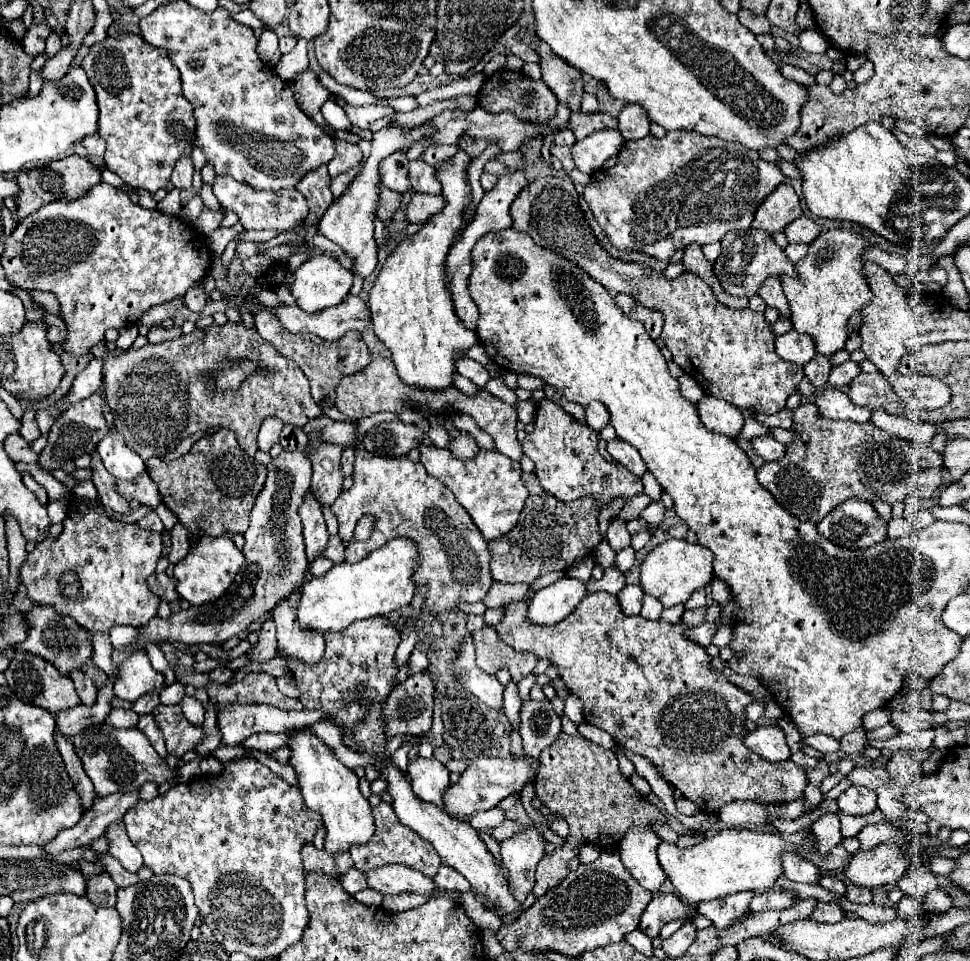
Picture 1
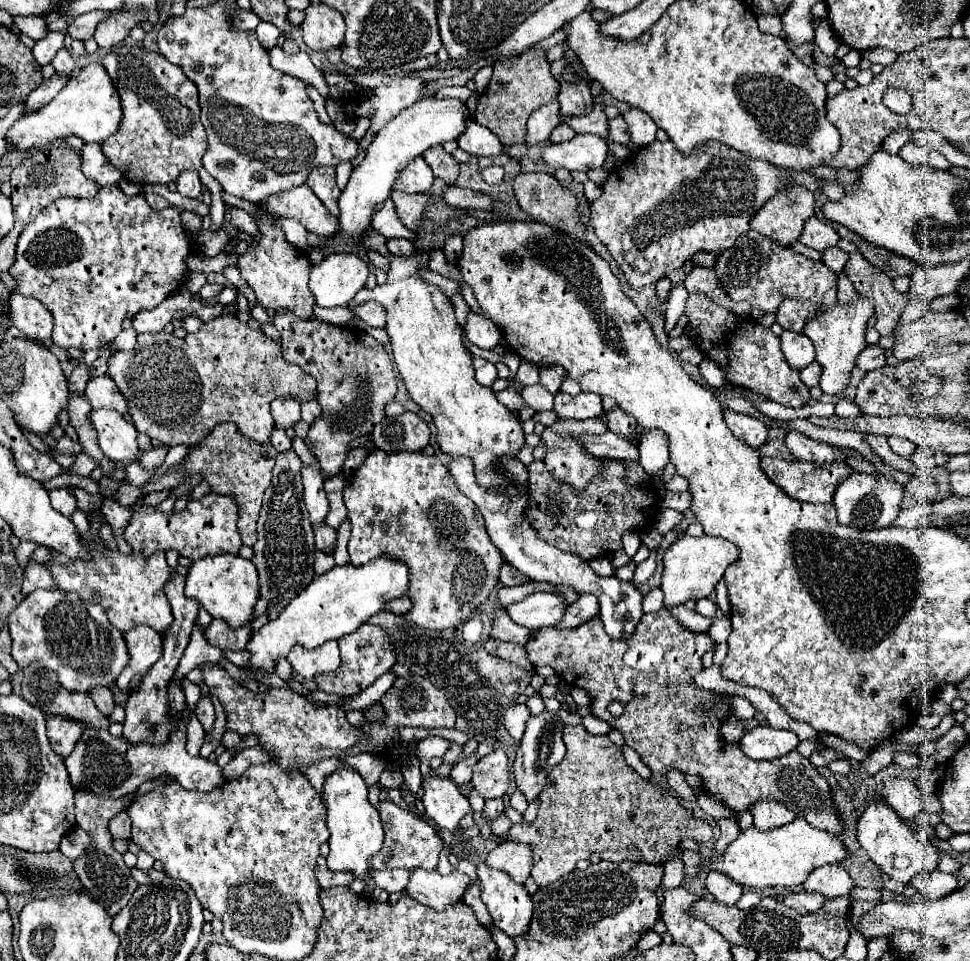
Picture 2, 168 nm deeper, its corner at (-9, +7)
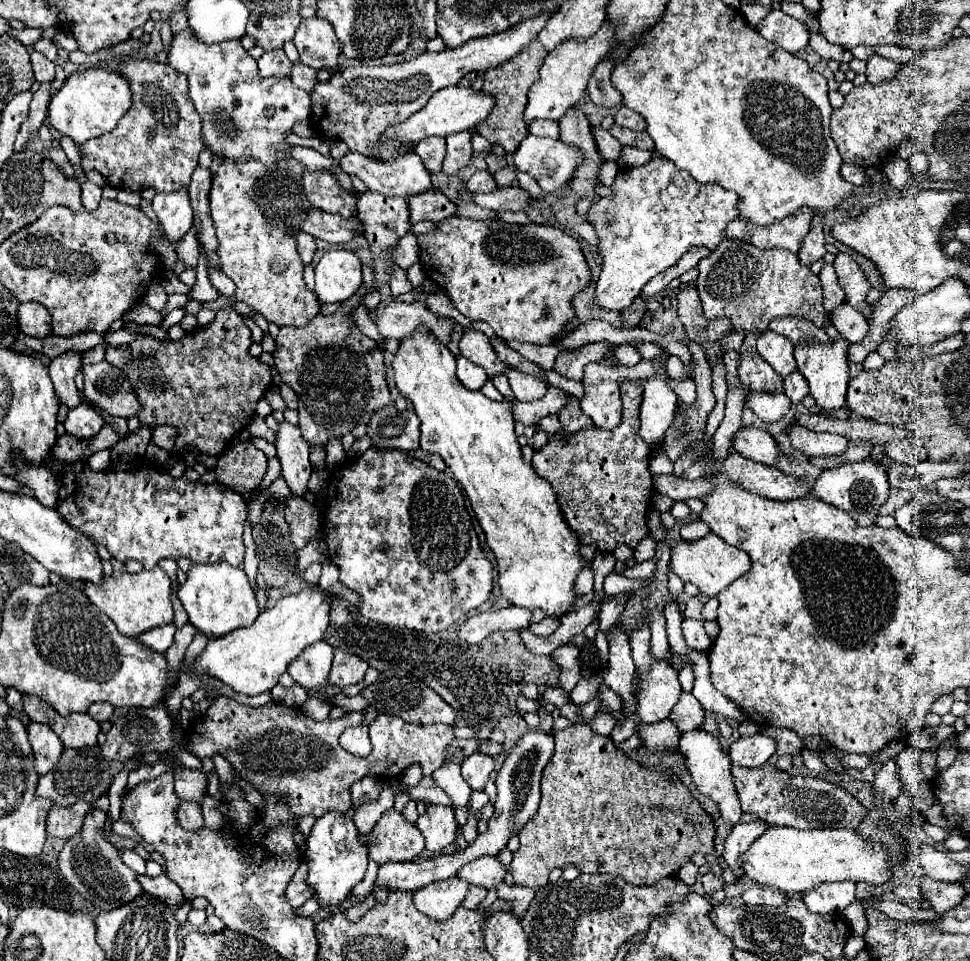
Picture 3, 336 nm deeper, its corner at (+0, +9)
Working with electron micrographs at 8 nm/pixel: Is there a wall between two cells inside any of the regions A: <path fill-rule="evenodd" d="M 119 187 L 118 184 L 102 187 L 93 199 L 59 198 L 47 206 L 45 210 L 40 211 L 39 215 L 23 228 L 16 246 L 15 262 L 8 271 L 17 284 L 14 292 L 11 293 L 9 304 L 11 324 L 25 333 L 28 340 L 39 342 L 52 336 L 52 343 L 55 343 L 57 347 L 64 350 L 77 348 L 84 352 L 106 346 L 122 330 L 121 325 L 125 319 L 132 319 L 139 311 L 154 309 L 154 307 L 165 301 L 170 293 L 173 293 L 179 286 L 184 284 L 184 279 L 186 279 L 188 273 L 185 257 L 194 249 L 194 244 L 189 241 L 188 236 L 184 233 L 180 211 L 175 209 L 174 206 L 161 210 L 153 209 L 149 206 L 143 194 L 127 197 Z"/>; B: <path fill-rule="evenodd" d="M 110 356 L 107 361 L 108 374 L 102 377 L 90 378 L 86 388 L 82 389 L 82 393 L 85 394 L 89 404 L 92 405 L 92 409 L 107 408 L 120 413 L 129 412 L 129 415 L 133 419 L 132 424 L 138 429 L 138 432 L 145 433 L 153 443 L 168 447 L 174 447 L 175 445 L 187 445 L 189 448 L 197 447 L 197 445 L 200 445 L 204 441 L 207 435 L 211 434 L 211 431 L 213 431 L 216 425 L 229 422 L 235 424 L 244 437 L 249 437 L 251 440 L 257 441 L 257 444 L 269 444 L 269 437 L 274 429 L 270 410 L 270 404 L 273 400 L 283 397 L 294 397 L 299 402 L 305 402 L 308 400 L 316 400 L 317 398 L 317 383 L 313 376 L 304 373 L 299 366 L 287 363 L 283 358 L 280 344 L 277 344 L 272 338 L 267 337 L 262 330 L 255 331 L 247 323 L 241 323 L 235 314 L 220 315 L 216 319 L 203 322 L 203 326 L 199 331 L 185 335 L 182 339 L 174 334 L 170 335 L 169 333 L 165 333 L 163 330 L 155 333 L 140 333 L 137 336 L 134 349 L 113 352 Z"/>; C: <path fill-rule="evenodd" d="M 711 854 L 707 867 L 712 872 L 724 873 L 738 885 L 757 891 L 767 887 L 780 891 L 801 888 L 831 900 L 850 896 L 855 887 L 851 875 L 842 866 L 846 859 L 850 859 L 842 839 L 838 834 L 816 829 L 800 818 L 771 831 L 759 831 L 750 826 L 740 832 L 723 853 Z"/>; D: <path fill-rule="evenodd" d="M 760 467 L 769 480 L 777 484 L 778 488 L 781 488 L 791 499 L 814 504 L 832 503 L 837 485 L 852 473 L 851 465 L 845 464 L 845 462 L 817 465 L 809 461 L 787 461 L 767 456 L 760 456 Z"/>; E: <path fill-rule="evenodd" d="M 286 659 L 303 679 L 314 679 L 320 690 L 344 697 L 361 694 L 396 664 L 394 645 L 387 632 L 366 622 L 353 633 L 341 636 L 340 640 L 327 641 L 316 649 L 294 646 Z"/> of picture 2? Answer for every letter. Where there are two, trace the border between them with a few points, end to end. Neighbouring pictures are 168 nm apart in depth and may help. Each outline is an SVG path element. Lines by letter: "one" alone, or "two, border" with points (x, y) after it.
A: two, border (14, 292), (32, 296), (48, 309), (53, 319), (52, 335)
B: two, border (108, 373), (126, 400), (128, 411)
C: two, border (841, 866), (825, 864), (815, 868), (806, 877), (801, 887)
D: one
E: two, border (338, 640), (339, 665), (334, 670), (319, 674), (313, 678)

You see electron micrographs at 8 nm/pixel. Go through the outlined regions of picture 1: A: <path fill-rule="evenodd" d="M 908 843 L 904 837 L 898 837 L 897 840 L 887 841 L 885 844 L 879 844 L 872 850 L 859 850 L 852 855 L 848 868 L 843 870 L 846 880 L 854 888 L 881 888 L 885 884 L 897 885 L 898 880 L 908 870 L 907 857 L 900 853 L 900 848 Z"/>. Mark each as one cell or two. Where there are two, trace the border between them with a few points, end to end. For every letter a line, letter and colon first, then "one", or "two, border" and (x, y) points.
A: one

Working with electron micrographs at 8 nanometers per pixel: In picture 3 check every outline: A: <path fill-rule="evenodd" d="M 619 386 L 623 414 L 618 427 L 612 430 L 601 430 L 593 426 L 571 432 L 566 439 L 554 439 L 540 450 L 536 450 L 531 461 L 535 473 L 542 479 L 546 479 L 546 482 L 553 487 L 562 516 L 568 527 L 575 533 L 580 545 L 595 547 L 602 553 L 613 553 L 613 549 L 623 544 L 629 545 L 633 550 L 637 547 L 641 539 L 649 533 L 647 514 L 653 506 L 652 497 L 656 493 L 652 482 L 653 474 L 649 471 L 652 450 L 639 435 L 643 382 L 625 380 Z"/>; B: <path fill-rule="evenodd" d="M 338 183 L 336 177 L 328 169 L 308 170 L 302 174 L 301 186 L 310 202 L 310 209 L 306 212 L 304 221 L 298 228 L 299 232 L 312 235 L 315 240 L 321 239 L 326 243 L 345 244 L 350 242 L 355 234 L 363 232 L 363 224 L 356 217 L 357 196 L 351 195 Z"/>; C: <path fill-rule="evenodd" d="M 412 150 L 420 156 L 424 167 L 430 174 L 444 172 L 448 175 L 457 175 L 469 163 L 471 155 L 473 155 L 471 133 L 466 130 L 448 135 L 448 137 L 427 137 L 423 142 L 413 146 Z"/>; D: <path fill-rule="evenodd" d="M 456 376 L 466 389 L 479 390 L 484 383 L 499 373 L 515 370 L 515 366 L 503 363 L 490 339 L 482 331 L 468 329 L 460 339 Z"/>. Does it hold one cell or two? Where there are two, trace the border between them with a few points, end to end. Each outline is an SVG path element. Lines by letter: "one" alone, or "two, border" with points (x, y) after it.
A: one
B: two, border (310, 206), (315, 206), (326, 212), (339, 214), (343, 218), (355, 216)
C: two, border (445, 137), (446, 147), (441, 165), (442, 171)
D: two, border (461, 355), (479, 364), (489, 378)

